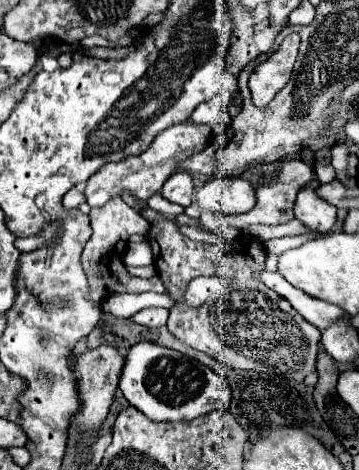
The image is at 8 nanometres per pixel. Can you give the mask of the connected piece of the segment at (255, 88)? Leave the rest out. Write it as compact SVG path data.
M291 32L265 62L261 62L249 76L249 90L255 106L267 106L273 96L287 84L299 52L299 34Z

